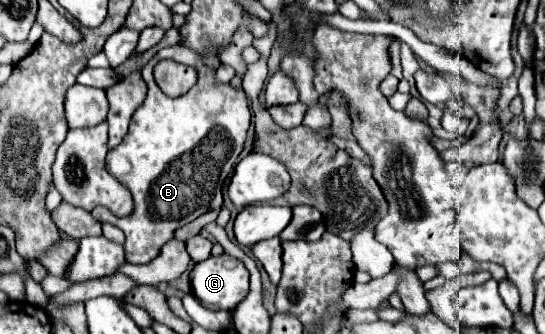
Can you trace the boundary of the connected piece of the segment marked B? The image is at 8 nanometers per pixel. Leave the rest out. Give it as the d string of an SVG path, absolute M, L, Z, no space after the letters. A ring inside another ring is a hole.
M182 46L160 50L142 70L148 84L144 104L134 112L130 130L120 146L108 152L108 172L124 184L132 198L134 210L130 216L114 216L108 208L94 208L92 216L100 222L110 222L126 234L126 262L148 264L162 246L174 238L174 230L192 222L210 210L210 202L222 206L222 184L234 170L240 152L244 150L252 112L246 94L230 84L218 84L214 70L206 68L200 56ZM162 58L174 58L198 70L198 82L188 94L180 98L166 96L156 84L154 64Z

